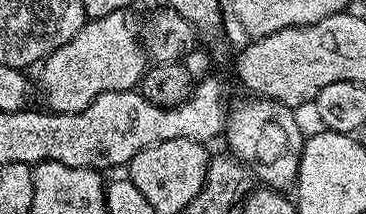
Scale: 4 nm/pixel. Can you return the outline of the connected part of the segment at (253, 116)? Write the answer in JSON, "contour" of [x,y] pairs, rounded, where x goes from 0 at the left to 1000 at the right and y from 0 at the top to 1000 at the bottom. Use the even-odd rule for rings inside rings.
{"contour":[[[664,449],[620,523],[615,650],[634,724],[650,738],[721,874],[784,879],[817,822],[833,621],[806,556],[809,519],[743,458]]]}

